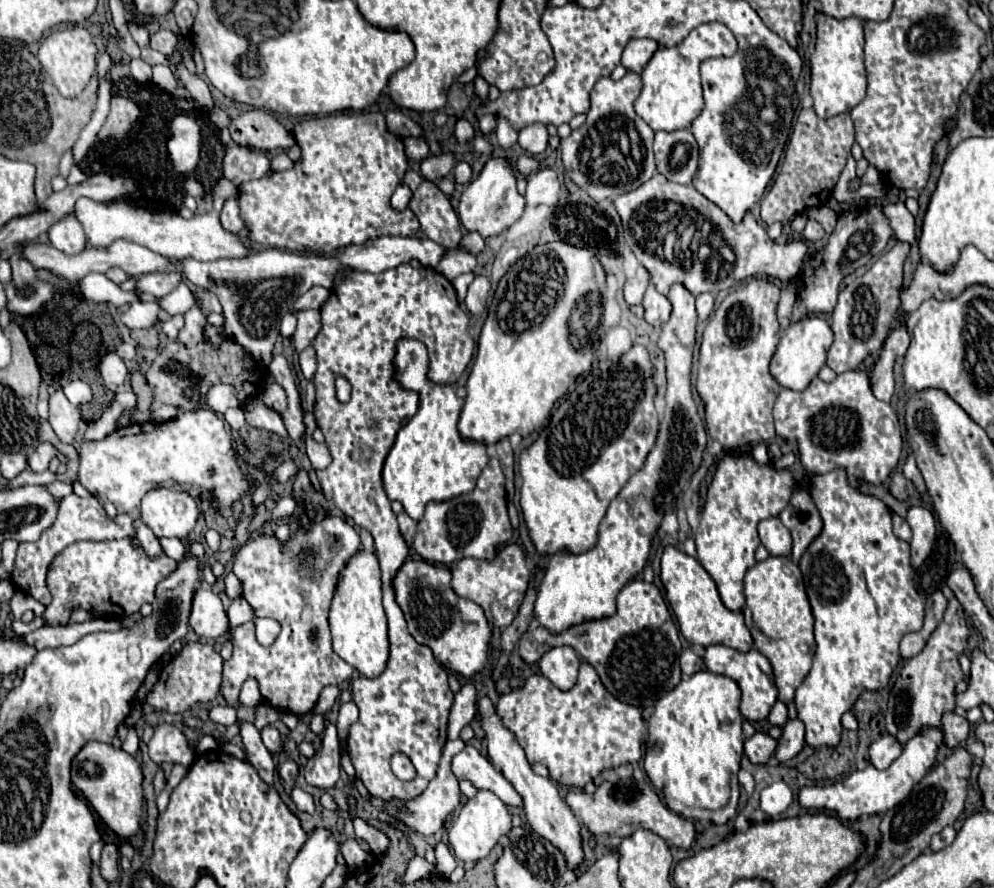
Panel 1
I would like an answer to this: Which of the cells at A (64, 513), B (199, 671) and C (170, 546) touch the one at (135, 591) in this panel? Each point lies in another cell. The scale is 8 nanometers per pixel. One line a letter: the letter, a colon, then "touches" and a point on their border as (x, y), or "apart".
A: touches (65, 549)
B: apart
C: touches (171, 557)

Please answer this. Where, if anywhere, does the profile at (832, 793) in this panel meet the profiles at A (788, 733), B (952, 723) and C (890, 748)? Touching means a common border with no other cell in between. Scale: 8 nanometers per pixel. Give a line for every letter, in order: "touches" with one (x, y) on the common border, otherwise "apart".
A: apart
B: touches (944, 733)
C: touches (890, 763)

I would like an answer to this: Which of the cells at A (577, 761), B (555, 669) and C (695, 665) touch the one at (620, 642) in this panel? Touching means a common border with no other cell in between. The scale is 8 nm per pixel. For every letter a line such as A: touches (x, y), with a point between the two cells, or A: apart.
A: touches (607, 689)
B: touches (561, 645)
C: touches (679, 664)

